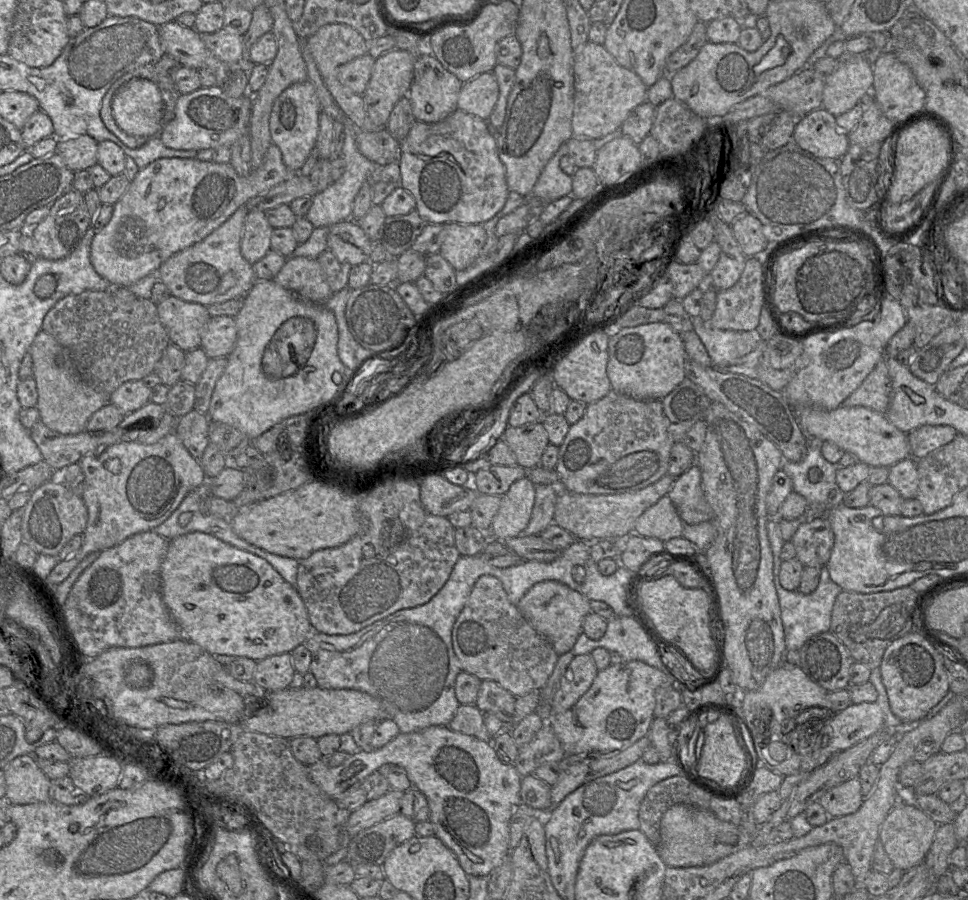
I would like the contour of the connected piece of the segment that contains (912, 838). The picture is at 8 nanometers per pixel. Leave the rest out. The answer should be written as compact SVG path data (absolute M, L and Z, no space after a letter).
M899 801L888 813L879 828L879 840L894 868L907 871L924 861L932 845L938 824L914 803Z

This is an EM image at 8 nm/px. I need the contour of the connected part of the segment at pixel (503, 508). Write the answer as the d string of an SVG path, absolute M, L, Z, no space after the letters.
M527 477L515 481L501 496L500 508L493 518L489 537L501 541L518 537L530 521L535 494L535 485Z

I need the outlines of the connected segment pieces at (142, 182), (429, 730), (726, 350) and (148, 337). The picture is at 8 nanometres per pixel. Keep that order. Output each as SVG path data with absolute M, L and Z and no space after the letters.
M272 144L263 159L259 168L251 170L250 174L246 177L237 174L235 169L230 163L213 163L207 161L201 161L197 158L160 158L151 162L146 167L140 169L137 175L131 180L130 185L121 198L113 205L113 213L109 222L100 230L95 233L91 247L90 247L90 261L95 271L104 279L109 281L111 286L121 286L128 288L143 277L155 274L159 267L175 253L203 240L221 224L223 224L240 206L243 206L249 199L267 193L271 188L279 183L289 179L297 172L289 170L282 159L281 150Z
M430 726L417 732L400 732L379 749L358 750L336 767L326 765L321 758L308 766L308 772L312 781L327 796L336 799L385 764L404 768L412 786L425 795L430 809L429 821L434 826L435 836L454 852L468 876L488 877L496 867L509 858L509 822L514 810L522 802L520 796L522 777L514 765L505 764L500 760L492 742L455 732L447 726Z
M700 316L691 317L693 330L707 349L713 365L727 365L730 361L752 352L762 341L756 330L719 330L705 323Z
M84 291L80 294L65 296L47 312L43 319L42 330L52 335L64 347L72 362L73 370L80 376L80 378L90 387L103 394L111 394L123 383L142 380L142 378L154 372L156 363L160 360L164 350L170 343L168 333L159 319L156 304L150 299L142 299L138 297L133 301L124 301L119 297L114 296L109 291Z

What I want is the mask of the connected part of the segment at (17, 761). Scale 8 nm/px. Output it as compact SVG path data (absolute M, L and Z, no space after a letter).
M33 755L14 758L3 769L6 799L12 804L26 805L51 800L51 780L41 770Z

